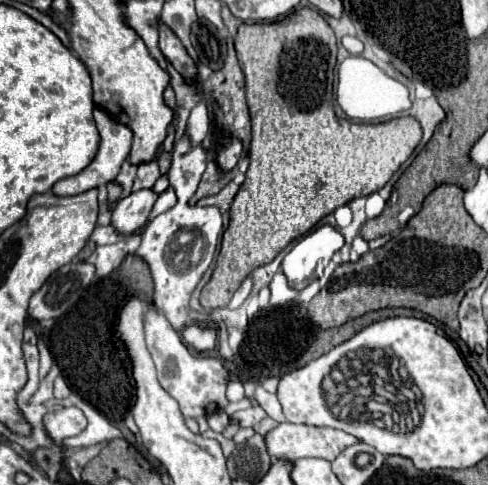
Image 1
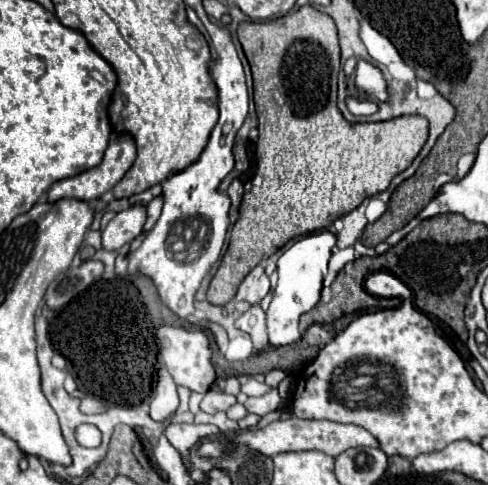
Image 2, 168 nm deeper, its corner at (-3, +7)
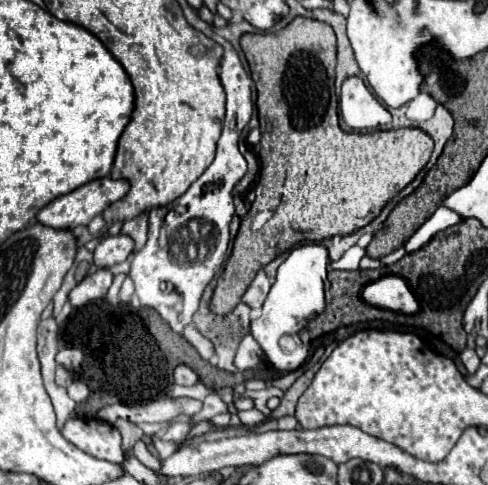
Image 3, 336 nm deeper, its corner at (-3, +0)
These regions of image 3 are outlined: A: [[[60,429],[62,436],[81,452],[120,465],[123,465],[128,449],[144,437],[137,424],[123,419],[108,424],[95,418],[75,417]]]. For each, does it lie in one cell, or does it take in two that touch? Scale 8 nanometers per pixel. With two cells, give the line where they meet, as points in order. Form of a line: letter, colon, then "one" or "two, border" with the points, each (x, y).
A: two, border (113, 424), (120, 434), (120, 446), (125, 454)

